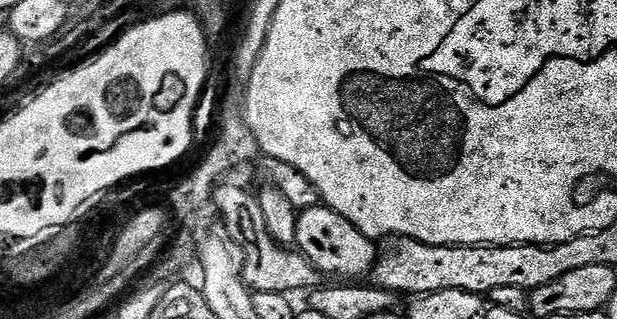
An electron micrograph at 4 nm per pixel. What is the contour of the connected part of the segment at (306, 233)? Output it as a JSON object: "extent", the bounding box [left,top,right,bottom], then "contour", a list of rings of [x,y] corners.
{"extent":[296,205,376,281],"contour":[[[325,205],[307,206],[298,211],[296,221],[296,247],[306,256],[306,260],[314,266],[323,276],[335,275],[338,281],[358,281],[362,274],[369,272],[374,266],[376,258],[376,243],[370,236],[365,235],[352,221],[348,221],[340,213],[336,213],[331,207]]]}

